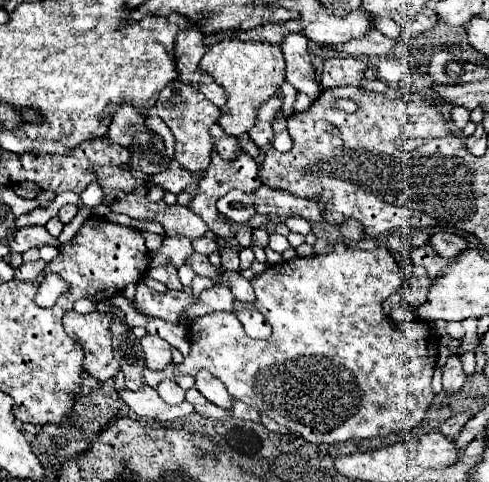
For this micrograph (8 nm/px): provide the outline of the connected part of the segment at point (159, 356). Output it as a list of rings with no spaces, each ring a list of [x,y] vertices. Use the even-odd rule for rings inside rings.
[[[147,334],[141,340],[141,346],[145,352],[145,366],[149,370],[165,370],[165,366],[171,362],[171,344],[163,338]]]

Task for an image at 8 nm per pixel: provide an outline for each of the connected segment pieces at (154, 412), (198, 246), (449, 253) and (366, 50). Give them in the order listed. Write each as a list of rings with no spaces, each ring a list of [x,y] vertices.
[[[141,386],[139,390],[119,390],[121,400],[133,408],[133,412],[137,416],[147,416],[147,418],[155,418],[155,420],[175,420],[175,418],[185,418],[193,412],[193,406],[185,400],[177,406],[169,406],[165,404],[159,394],[149,388],[149,386]]]
[[[207,236],[195,238],[195,240],[191,240],[191,244],[193,244],[193,250],[195,250],[195,252],[201,252],[201,254],[205,254],[205,256],[217,252],[217,242],[211,240],[211,238],[207,238]]]
[[[433,230],[429,236],[429,246],[441,258],[455,258],[461,250],[467,248],[467,240],[463,236],[455,236],[445,230]]]
[[[371,28],[371,32],[367,32],[365,38],[355,38],[341,46],[325,46],[325,48],[345,56],[387,56],[391,54],[391,46],[393,46],[393,40],[385,38],[381,32]]]

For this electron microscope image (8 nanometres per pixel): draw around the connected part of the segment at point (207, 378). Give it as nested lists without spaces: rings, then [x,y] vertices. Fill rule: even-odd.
[[[197,372],[195,376],[195,388],[213,404],[217,404],[219,408],[231,408],[233,398],[229,396],[227,388],[223,386],[221,380],[217,380],[215,376],[211,376],[209,372]]]

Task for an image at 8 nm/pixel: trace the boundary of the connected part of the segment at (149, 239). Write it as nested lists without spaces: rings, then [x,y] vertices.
[[[139,230],[139,232],[143,234],[143,238],[145,238],[145,246],[147,246],[147,250],[149,250],[149,252],[153,252],[153,250],[157,250],[157,248],[161,246],[163,238],[161,238],[159,234],[149,232],[149,230]]]

